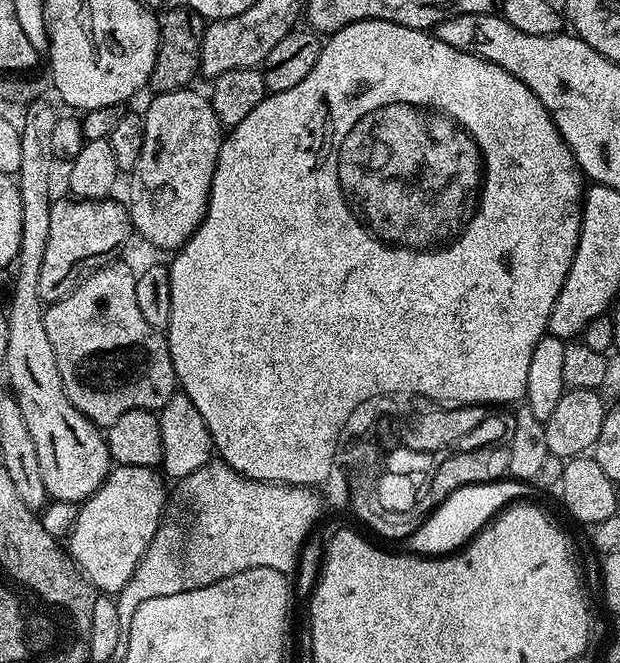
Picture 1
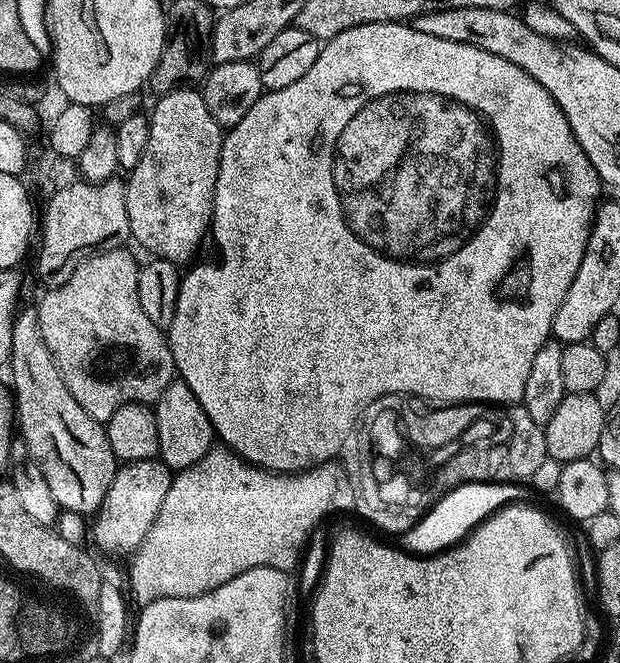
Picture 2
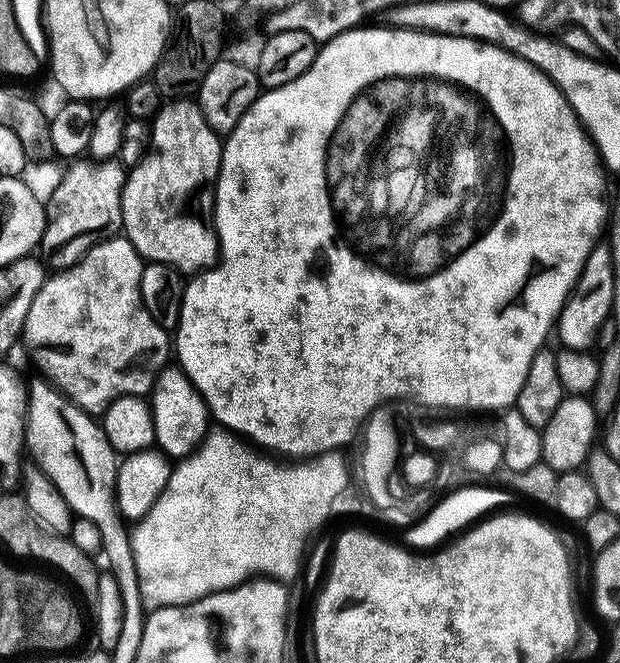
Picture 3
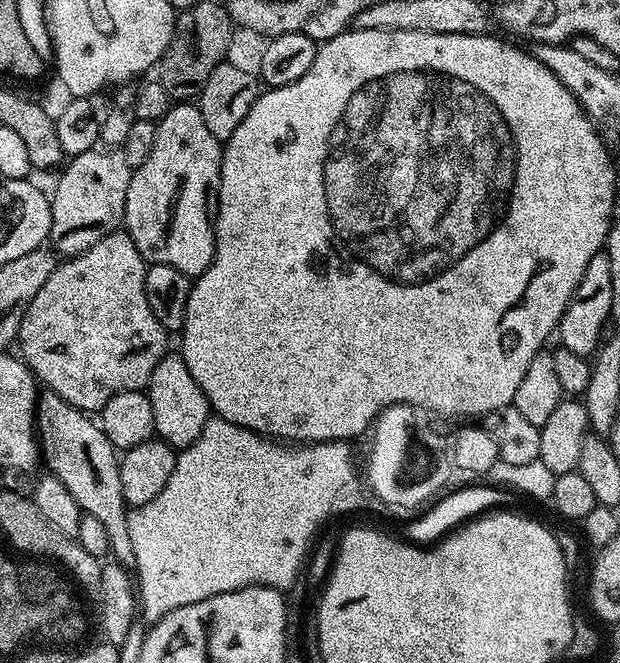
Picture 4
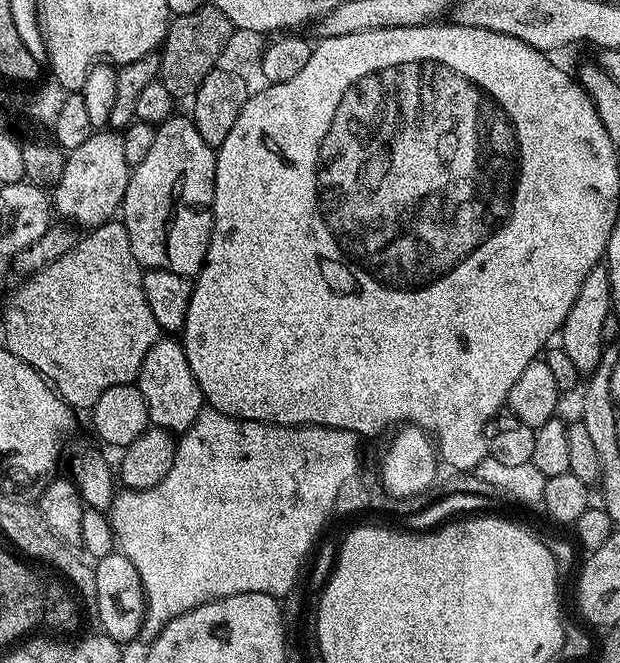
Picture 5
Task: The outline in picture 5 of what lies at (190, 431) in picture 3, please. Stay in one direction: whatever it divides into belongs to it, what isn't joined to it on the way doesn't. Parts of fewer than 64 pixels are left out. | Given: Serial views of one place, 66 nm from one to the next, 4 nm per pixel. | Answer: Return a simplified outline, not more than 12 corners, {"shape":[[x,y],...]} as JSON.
{"shape":[[161,338],[138,386],[149,421],[187,432],[206,407],[183,343]]}

